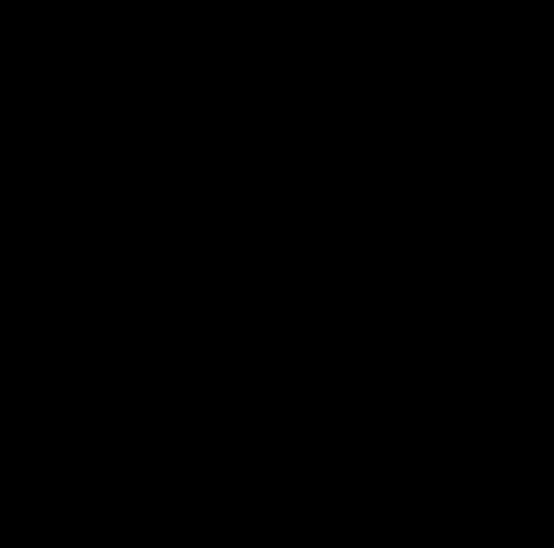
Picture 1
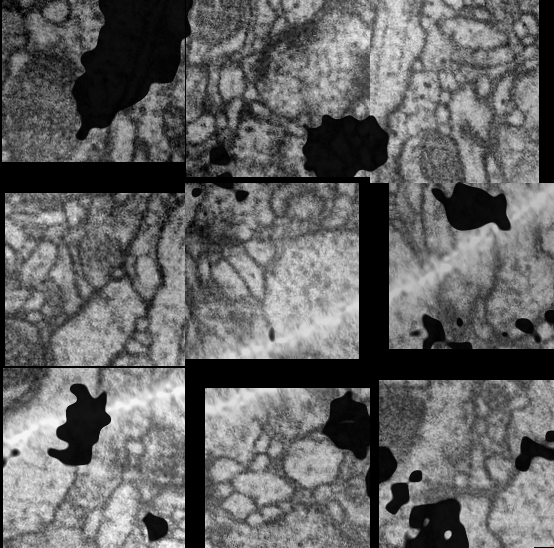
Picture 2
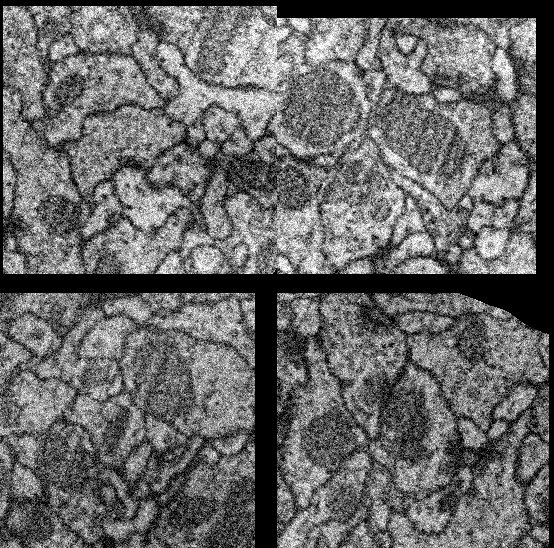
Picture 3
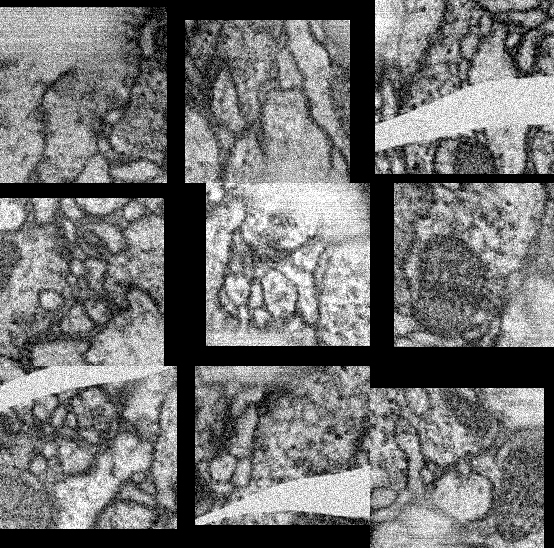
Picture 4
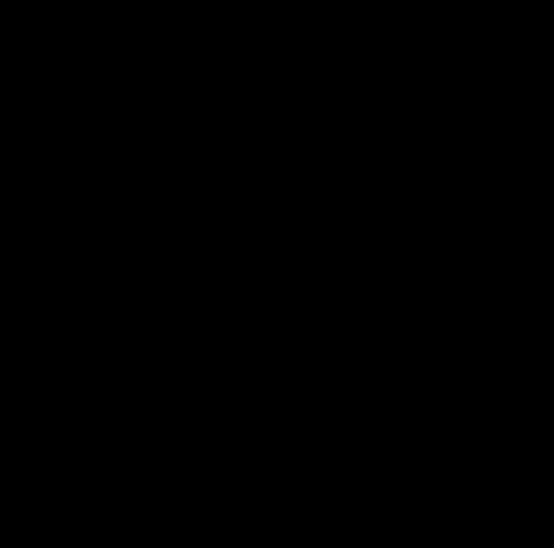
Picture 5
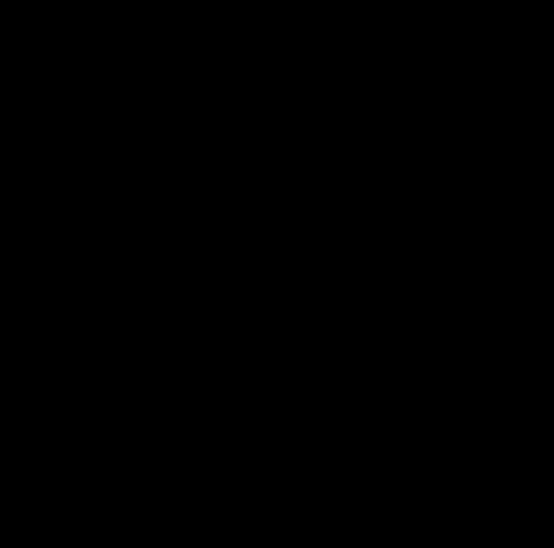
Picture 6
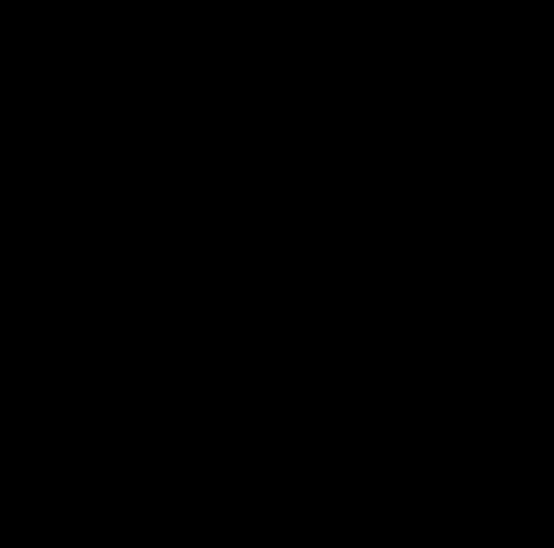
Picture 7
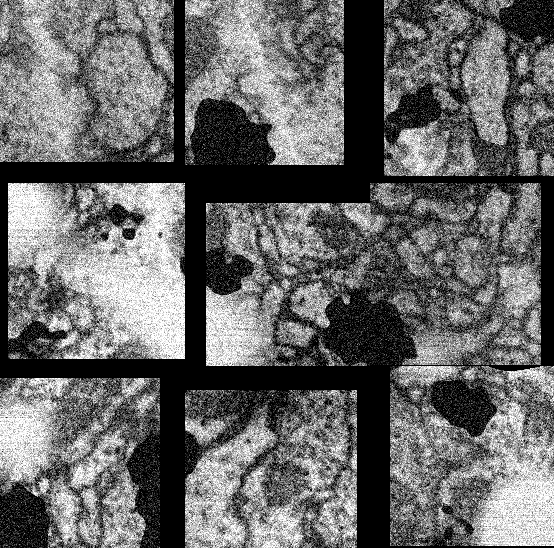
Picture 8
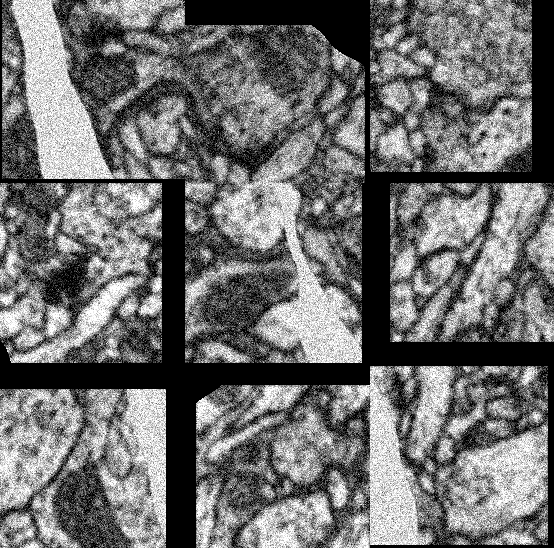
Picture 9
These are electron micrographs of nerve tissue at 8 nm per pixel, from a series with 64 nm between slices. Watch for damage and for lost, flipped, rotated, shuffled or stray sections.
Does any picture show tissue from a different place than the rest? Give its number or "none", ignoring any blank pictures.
3

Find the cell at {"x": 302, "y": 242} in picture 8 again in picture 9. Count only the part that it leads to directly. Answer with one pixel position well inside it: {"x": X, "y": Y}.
{"x": 112, "y": 546}

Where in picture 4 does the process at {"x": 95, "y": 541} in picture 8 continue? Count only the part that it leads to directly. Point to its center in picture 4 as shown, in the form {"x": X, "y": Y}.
{"x": 307, "y": 305}

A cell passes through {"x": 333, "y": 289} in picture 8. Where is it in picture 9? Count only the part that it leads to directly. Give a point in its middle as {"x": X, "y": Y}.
{"x": 287, "y": 324}

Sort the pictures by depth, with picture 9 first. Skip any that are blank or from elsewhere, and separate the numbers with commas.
9, 2, 4, 8

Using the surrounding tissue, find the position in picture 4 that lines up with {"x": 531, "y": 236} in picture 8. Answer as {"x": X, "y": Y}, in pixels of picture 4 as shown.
{"x": 151, "y": 396}

